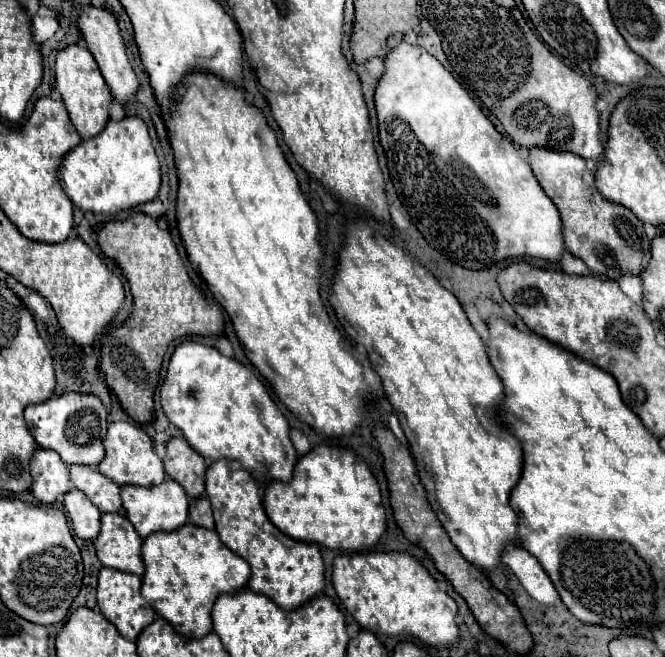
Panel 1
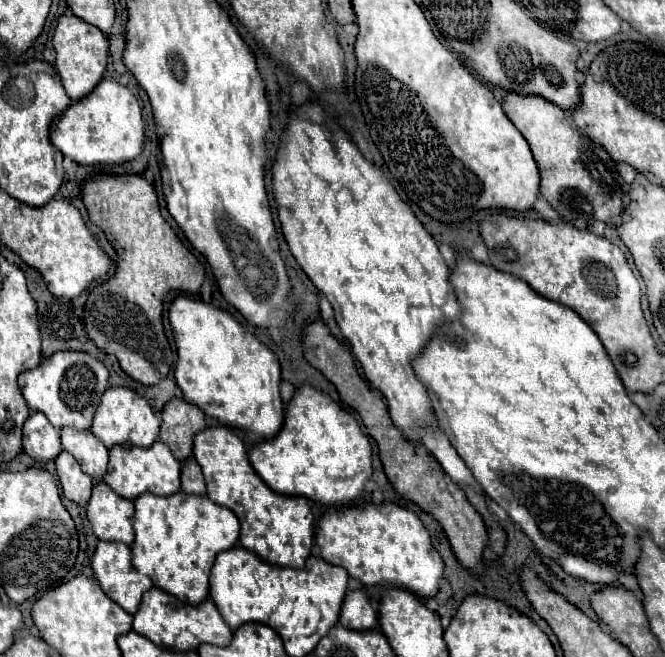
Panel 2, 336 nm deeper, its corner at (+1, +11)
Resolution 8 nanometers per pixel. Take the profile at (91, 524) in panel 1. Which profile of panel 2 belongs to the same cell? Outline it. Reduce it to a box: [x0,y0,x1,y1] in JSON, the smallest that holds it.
[55,452,93,506]

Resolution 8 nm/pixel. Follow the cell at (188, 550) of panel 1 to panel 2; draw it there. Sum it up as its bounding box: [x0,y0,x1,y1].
[131,492,239,604]

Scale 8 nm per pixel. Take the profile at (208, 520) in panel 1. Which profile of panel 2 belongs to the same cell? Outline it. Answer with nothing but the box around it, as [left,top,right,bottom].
[181,456,205,494]

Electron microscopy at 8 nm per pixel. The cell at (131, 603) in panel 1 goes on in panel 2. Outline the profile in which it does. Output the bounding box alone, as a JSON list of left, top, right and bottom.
[91,540,153,614]

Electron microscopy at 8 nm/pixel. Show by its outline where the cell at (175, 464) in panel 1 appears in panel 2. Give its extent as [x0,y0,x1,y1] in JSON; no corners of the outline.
[159,398,205,460]

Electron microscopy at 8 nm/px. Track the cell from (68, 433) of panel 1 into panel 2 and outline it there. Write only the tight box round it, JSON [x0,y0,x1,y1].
[19,350,107,430]

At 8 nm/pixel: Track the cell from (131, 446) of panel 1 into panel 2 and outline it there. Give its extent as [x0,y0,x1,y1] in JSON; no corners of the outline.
[91,386,159,448]

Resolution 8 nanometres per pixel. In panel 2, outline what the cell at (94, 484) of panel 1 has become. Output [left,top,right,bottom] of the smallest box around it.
[61,428,109,480]

